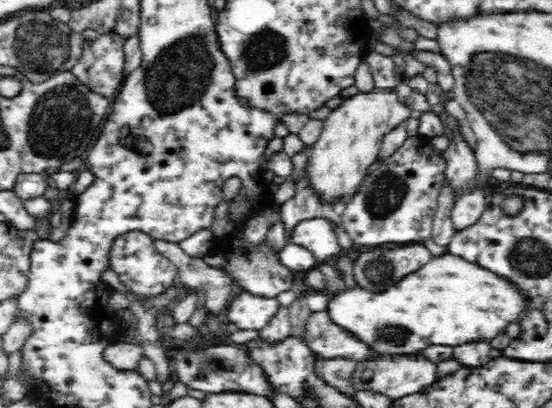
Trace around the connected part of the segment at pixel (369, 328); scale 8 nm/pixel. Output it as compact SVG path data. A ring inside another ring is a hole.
M441 254L379 290L367 288L357 281L351 286L347 284L328 294L325 311L332 324L340 326L364 345L366 358L378 359L387 355L415 354L433 344L457 346L475 338L491 338L521 309L522 296L516 288L507 286L503 278L453 254ZM389 324L399 324L409 330L403 344L377 340L379 330Z

